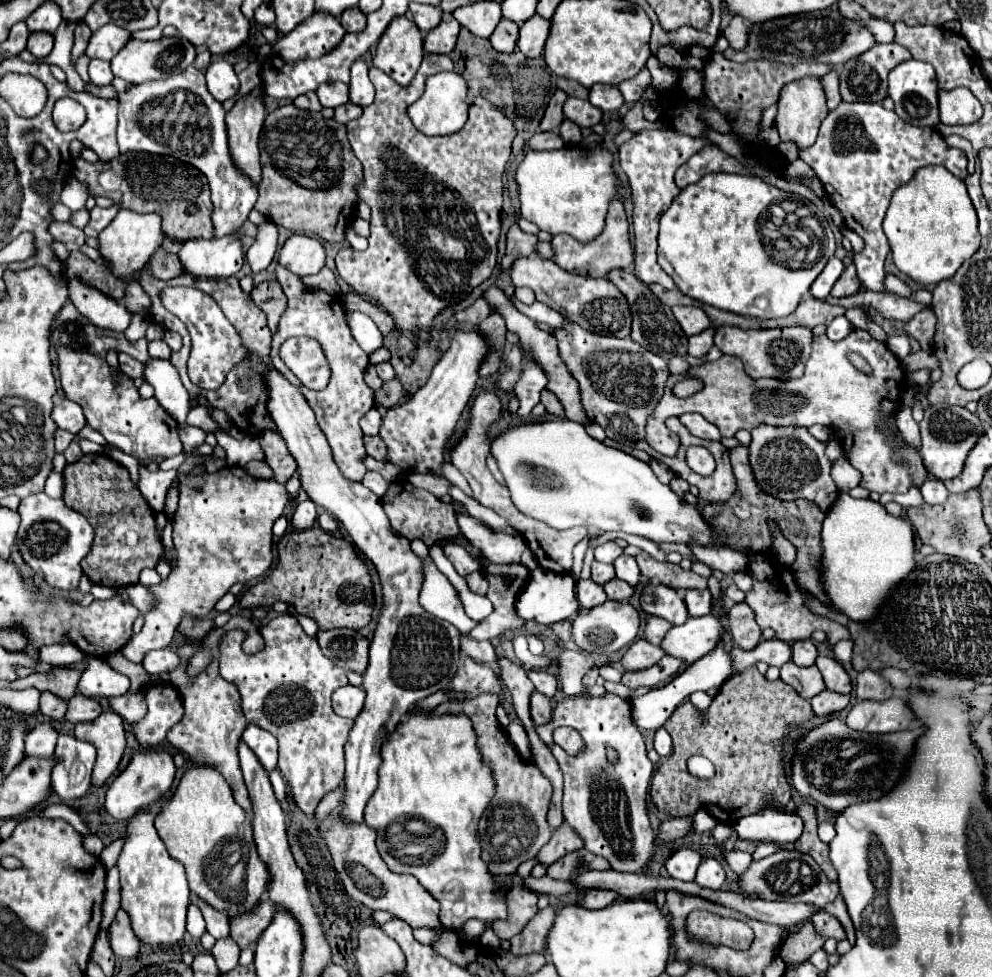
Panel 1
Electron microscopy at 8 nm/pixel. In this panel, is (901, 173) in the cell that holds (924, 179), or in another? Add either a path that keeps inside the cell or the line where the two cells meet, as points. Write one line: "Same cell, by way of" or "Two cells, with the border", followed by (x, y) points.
Two cells, with the border (883, 225), (894, 191), (902, 187), (902, 185), (909, 183), (918, 169), (930, 165), (941, 165), (950, 171), (952, 175), (964, 180)

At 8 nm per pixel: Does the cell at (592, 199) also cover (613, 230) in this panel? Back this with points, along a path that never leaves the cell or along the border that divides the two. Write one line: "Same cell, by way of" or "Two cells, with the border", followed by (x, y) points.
Two cells, with the border (553, 236), (566, 234), (582, 243), (594, 242), (594, 239), (597, 239), (598, 235), (604, 230), (610, 201), (615, 198), (622, 201)

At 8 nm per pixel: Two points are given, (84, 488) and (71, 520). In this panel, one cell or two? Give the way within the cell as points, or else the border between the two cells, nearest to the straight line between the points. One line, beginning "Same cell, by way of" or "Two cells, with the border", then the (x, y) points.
Two cells, with the border (61, 498), (68, 507), (81, 513), (90, 522), (95, 531), (90, 553), (81, 562), (83, 572)

